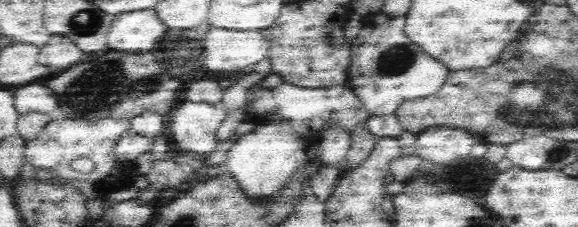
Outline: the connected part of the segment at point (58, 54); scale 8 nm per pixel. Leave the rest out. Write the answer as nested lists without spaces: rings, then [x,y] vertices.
[[[51,35],[49,40],[38,49],[39,62],[43,66],[49,68],[71,68],[73,64],[81,62],[81,50],[71,42],[71,40],[64,39],[59,35]]]

